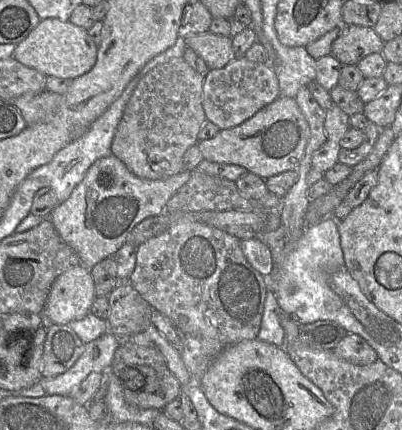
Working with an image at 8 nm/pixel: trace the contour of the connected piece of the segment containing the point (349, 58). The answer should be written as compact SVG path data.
M341 25L338 37L332 42L331 55L343 66L357 65L364 57L381 53L384 41L373 28L357 25Z

